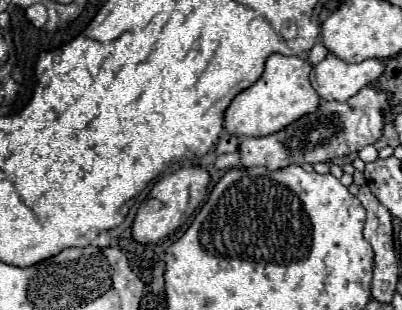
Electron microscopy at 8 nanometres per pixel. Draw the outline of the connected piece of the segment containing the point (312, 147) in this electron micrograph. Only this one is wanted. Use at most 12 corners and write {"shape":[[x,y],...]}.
{"shape":[[372,85],[322,101],[268,137],[240,139],[244,167],[326,163],[380,139]]}

